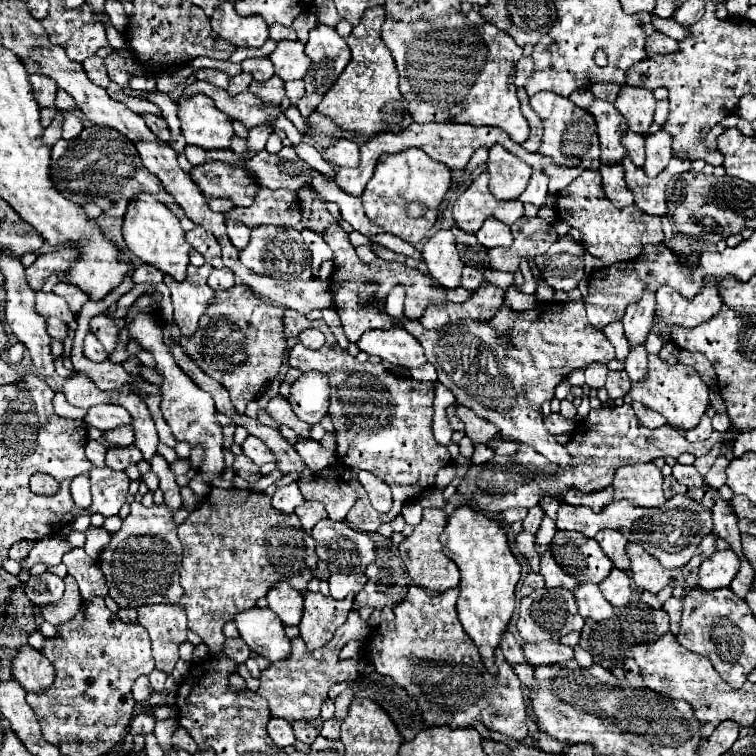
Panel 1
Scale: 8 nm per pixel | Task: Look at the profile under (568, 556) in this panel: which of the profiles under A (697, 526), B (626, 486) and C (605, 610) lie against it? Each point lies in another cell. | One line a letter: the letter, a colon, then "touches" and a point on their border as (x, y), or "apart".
A: touches (578, 532)
B: apart
C: touches (589, 581)

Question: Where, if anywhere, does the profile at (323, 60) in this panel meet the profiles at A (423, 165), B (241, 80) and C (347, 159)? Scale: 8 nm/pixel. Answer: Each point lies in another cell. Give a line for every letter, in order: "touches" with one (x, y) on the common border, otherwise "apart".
A: apart
B: apart
C: apart

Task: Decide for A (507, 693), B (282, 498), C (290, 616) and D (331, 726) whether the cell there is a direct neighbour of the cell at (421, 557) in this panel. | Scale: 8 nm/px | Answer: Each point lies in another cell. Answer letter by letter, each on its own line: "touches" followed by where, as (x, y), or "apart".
A: touches (433, 592)
B: apart
C: apart
D: apart

